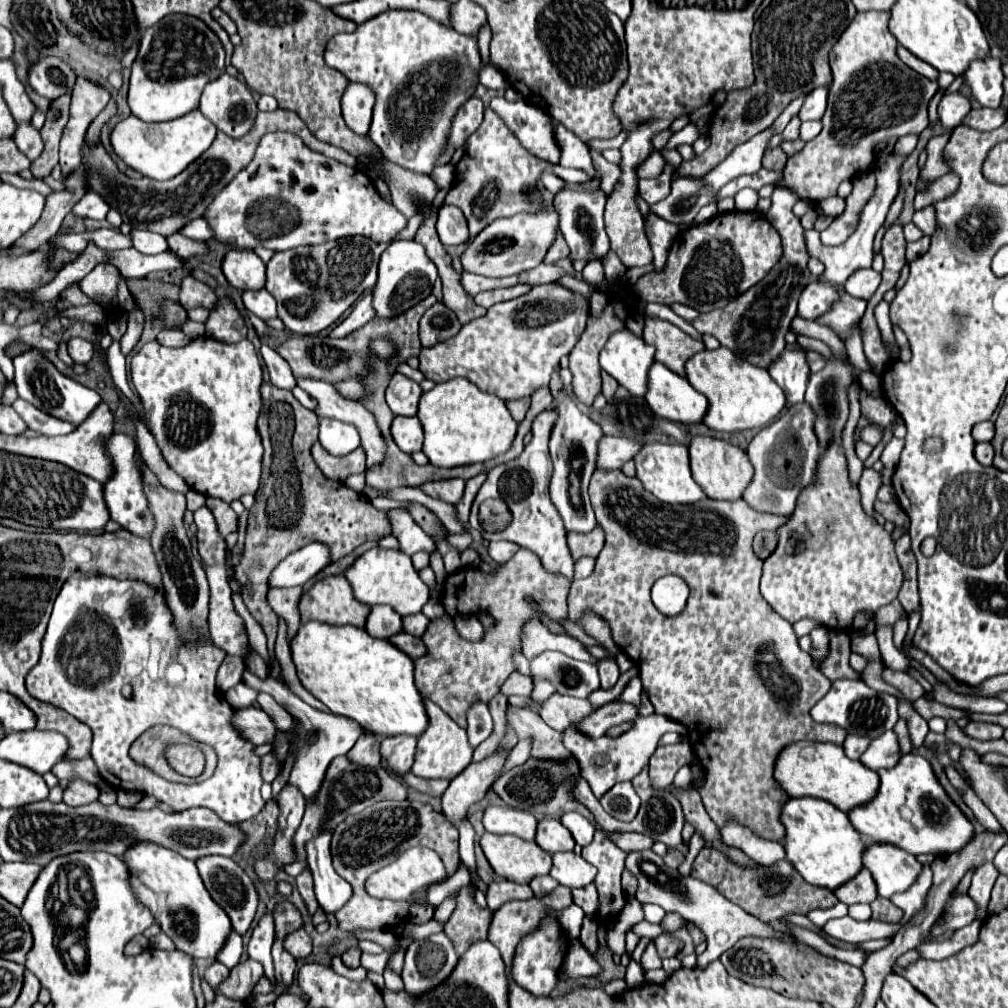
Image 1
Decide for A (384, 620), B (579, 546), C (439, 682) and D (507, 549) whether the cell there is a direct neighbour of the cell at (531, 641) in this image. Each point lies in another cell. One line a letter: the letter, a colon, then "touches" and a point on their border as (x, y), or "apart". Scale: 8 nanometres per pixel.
A: apart
B: apart
C: touches (521, 630)
D: apart

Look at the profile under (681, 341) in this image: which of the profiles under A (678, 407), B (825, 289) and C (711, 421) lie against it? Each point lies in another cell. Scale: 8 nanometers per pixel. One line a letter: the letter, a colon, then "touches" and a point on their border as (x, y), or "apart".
A: touches (670, 369)
B: apart
C: touches (690, 358)

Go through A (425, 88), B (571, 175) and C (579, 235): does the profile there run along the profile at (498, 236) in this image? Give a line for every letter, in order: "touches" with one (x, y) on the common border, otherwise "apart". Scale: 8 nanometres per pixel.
A: apart
B: apart
C: touches (558, 218)

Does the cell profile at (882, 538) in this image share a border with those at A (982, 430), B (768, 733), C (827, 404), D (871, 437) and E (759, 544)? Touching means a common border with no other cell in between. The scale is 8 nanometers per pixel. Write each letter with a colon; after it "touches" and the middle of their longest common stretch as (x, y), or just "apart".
A: apart
B: touches (766, 599)
C: touches (830, 441)
D: apart
E: touches (774, 547)

